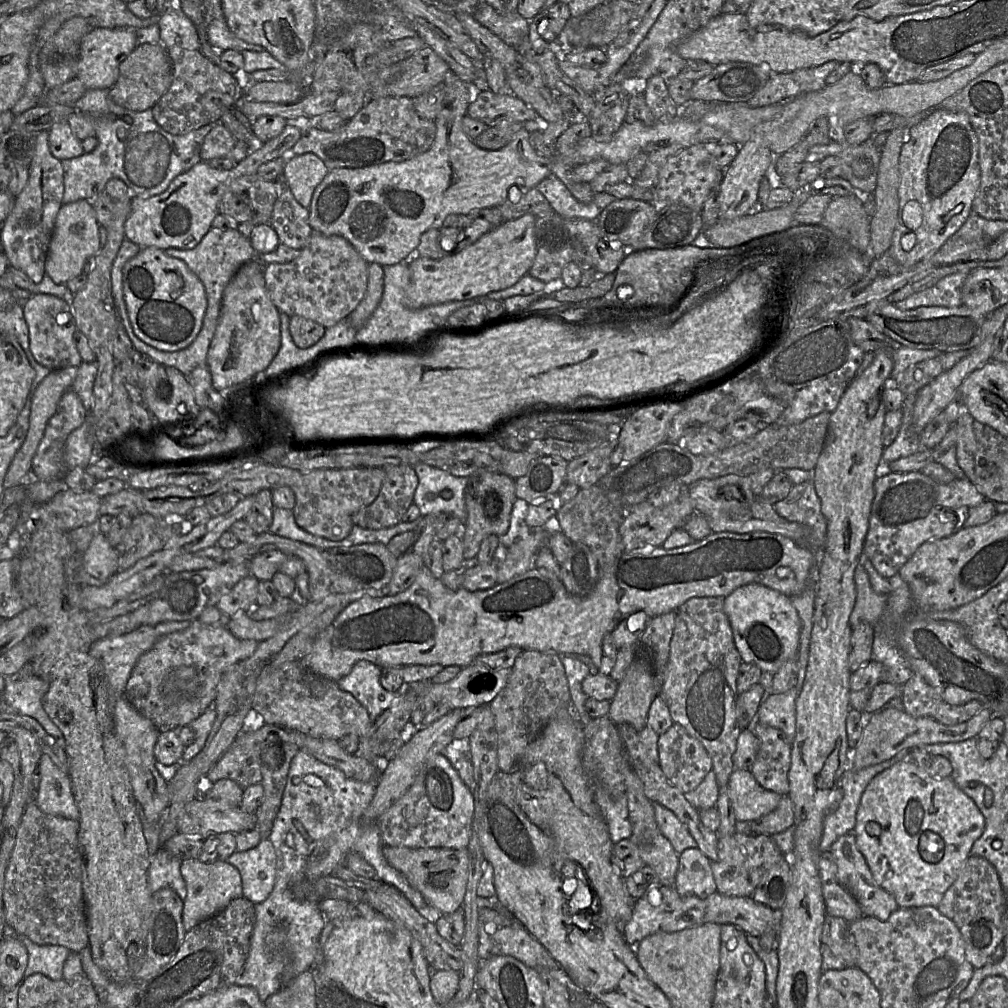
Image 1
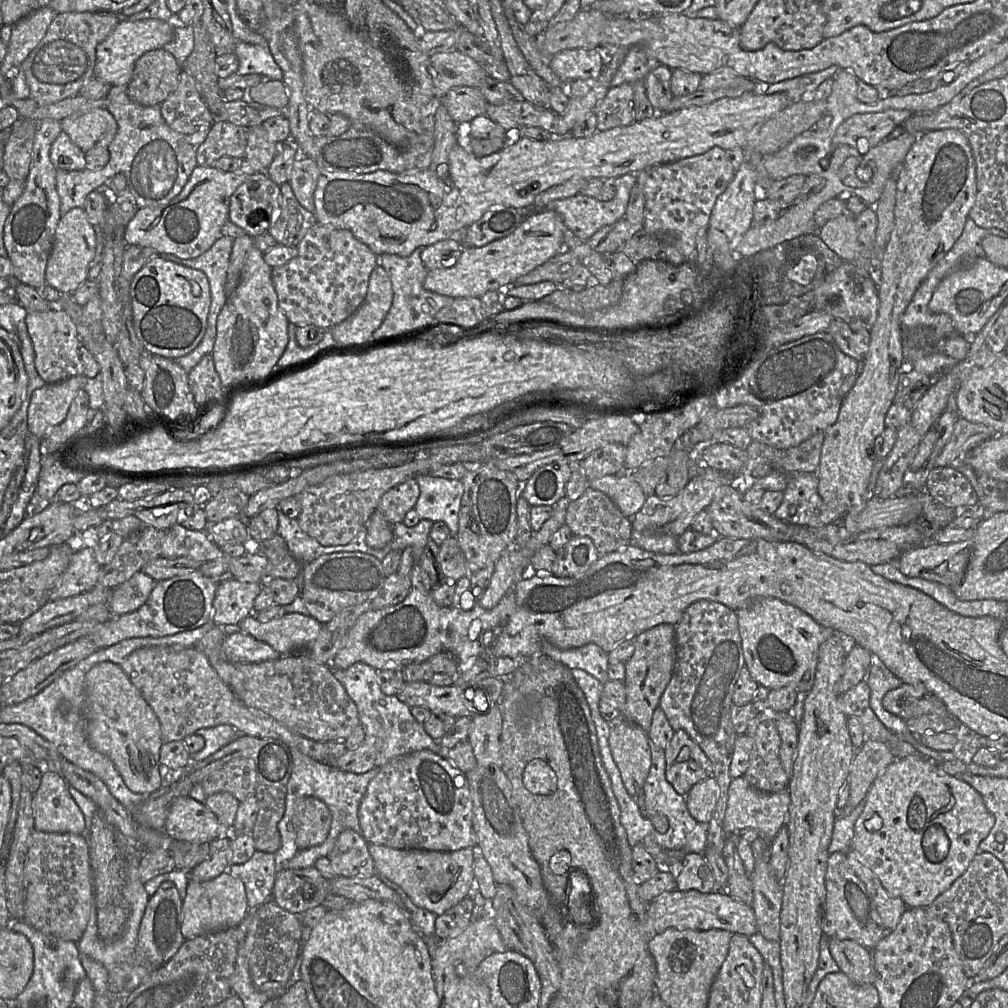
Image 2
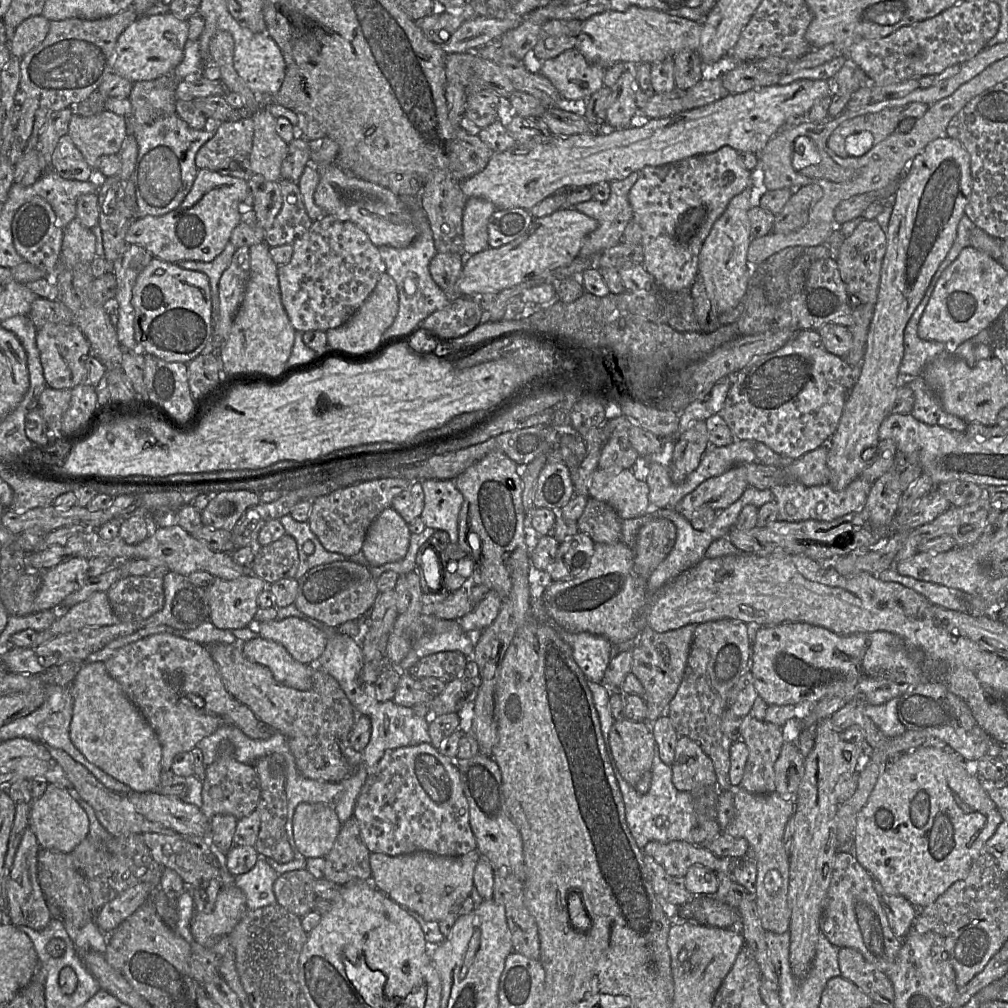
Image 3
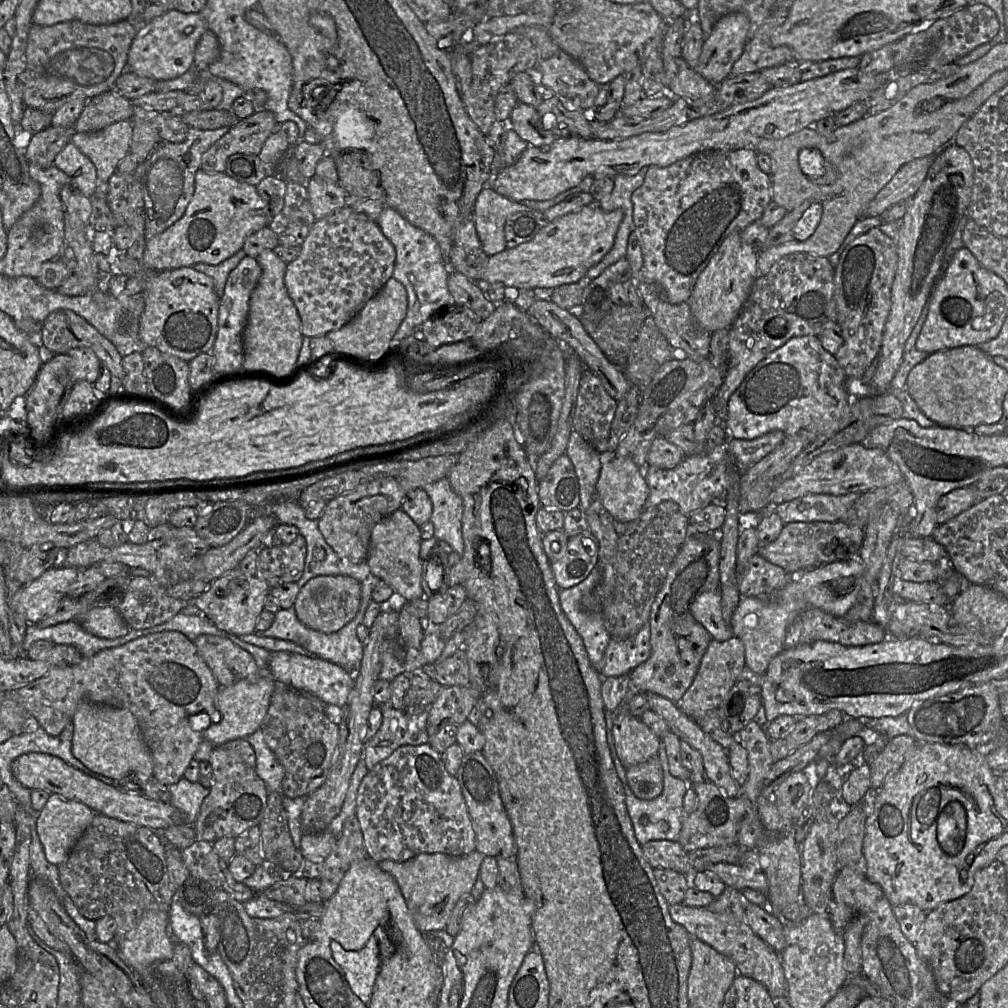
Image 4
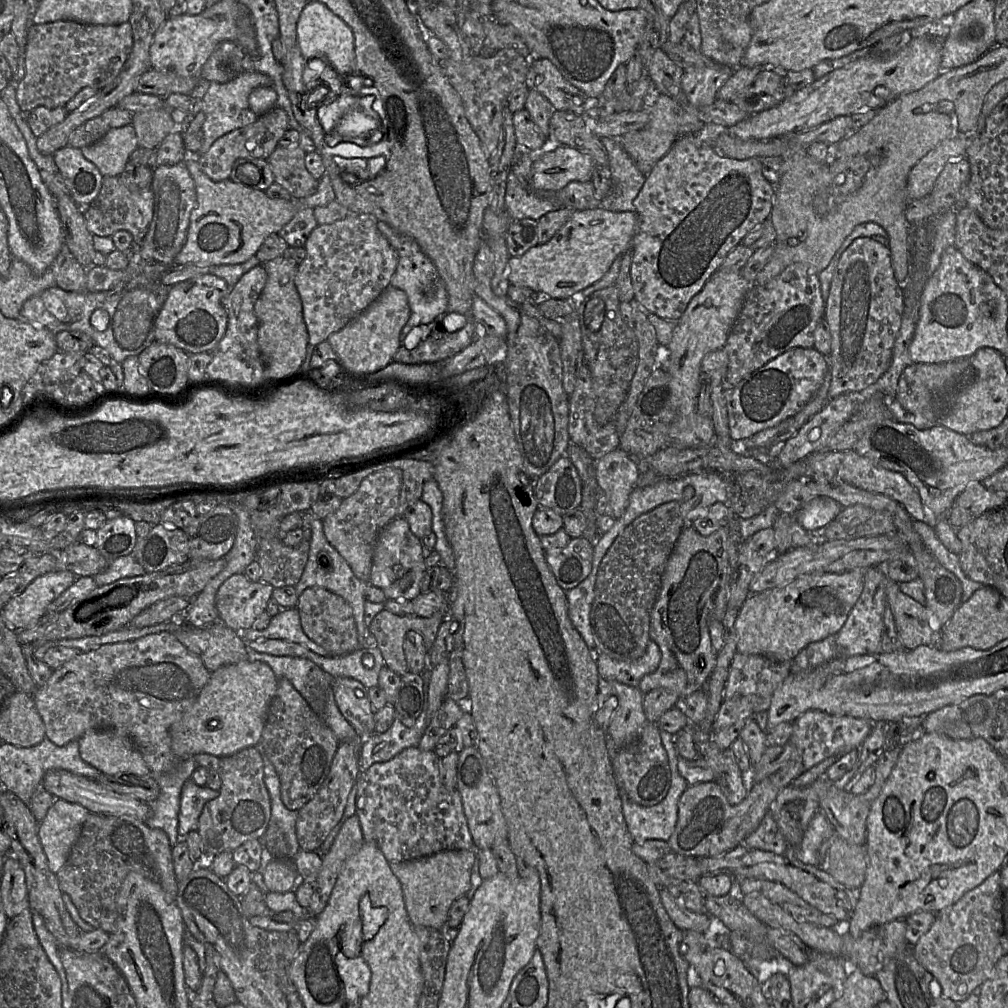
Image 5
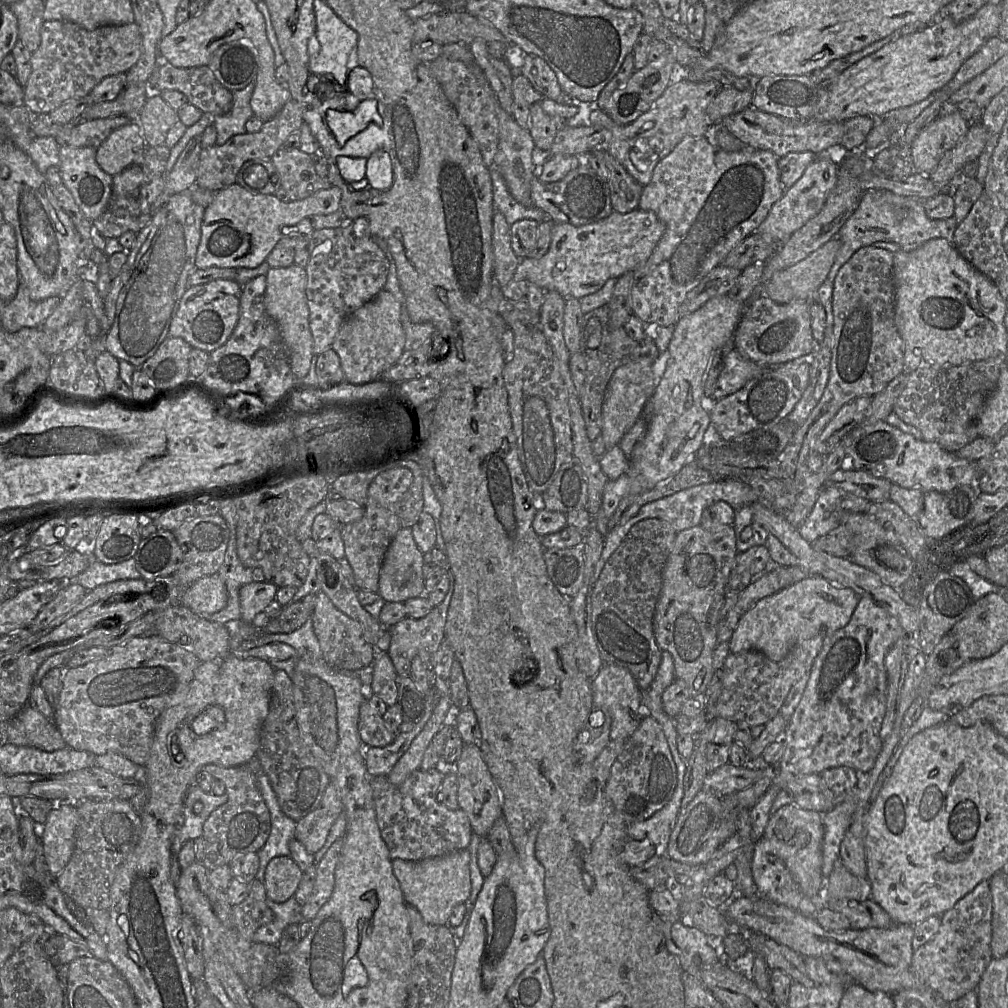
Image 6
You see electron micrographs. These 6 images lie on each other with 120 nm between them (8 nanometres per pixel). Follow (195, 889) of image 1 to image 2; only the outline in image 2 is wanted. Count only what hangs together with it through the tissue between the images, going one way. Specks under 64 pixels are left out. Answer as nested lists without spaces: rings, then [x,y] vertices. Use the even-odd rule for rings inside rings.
[[[229,868],[214,879],[189,881],[186,897],[183,899],[183,921],[181,932],[185,940],[220,930],[235,928],[248,913],[244,883],[233,876]]]

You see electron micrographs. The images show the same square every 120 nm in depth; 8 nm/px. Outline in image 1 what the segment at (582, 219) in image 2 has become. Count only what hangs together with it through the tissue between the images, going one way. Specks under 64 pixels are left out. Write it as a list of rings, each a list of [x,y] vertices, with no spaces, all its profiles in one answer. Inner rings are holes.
[[[549,175],[536,186],[549,201],[553,211],[568,219],[579,218],[595,221],[601,211],[616,198],[606,192],[594,193],[590,203],[581,203],[556,177]]]

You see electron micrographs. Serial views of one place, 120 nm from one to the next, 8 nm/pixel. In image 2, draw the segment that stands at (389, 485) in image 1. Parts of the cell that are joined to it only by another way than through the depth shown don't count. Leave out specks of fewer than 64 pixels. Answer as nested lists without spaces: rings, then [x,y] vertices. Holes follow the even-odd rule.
[[[412,478],[388,490],[377,506],[384,518],[392,525],[403,523],[405,515],[414,509],[420,496],[416,479]]]

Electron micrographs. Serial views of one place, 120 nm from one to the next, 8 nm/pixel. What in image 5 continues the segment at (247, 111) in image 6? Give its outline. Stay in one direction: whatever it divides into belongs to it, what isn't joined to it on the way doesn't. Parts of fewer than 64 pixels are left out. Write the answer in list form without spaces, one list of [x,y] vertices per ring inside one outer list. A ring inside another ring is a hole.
[[[244,71],[239,76],[227,83],[211,82],[203,98],[203,112],[205,120],[201,127],[203,133],[203,143],[198,152],[204,154],[212,144],[223,135],[242,127],[240,113],[242,110],[249,108],[248,98],[250,93],[259,87],[271,87],[271,79],[262,73],[255,71]]]

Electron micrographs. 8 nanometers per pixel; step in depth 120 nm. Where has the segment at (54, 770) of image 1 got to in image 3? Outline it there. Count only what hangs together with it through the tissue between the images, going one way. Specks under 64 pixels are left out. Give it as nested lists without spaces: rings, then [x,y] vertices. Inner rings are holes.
[[[48,784],[44,794],[35,799],[30,813],[29,827],[41,848],[70,853],[89,834],[89,818],[86,811],[68,788]]]

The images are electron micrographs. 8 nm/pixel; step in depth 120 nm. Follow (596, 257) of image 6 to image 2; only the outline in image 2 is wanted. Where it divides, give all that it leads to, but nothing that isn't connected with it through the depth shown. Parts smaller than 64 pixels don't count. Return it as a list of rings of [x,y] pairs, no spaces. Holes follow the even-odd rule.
[[[528,211],[523,222],[508,236],[481,247],[465,247],[454,266],[429,270],[423,287],[453,298],[480,298],[488,291],[503,291],[519,277],[528,274],[564,250],[564,232],[565,223],[556,211]]]

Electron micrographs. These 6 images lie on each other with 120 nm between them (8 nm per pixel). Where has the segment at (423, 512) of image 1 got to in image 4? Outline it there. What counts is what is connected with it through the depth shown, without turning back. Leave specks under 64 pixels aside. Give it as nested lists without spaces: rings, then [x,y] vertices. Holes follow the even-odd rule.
[[[447,477],[430,483],[423,489],[432,503],[430,522],[434,526],[435,540],[447,542],[453,551],[462,556],[464,551],[461,532],[462,499],[452,489]]]

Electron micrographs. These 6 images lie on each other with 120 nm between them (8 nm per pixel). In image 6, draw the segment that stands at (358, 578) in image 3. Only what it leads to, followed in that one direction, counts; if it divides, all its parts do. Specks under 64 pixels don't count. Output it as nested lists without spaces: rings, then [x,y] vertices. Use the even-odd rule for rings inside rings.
[[[319,591],[315,595],[315,608],[311,618],[323,661],[344,672],[356,672],[372,665],[378,652],[366,642],[361,625],[337,609],[324,592]]]

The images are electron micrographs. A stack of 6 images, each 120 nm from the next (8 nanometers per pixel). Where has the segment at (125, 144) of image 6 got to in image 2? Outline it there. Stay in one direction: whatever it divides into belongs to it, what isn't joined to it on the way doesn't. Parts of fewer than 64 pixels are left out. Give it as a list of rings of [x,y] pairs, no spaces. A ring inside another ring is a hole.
[[[106,108],[75,113],[61,120],[61,126],[83,152],[97,147],[108,148],[118,130],[115,118]]]

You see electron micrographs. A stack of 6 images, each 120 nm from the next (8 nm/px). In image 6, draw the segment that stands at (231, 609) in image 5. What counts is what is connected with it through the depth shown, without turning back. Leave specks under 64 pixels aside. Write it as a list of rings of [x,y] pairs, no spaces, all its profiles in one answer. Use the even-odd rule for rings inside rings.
[[[251,582],[243,585],[239,590],[239,604],[241,621],[252,623],[256,614],[265,608],[275,599],[279,588],[269,582]]]

